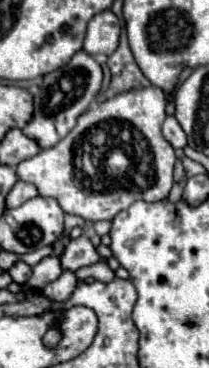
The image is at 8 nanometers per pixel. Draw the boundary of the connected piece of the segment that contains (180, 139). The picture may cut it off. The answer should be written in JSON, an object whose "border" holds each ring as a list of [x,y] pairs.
{"border":[[[168,115],[164,125],[162,125],[162,133],[164,137],[172,143],[172,147],[184,147],[186,145],[186,133],[182,131],[180,123],[176,121],[174,115]]]}

